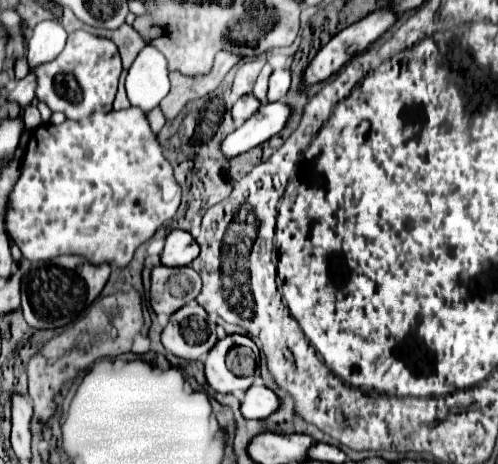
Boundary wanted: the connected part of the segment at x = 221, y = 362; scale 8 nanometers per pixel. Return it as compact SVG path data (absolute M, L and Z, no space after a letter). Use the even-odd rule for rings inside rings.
M228 334L226 338L222 338L214 344L214 348L208 352L208 356L204 360L206 382L216 392L240 394L240 392L246 390L246 386L252 384L252 378L234 376L226 366L226 354L234 344L244 344L244 342L236 340L236 334Z

